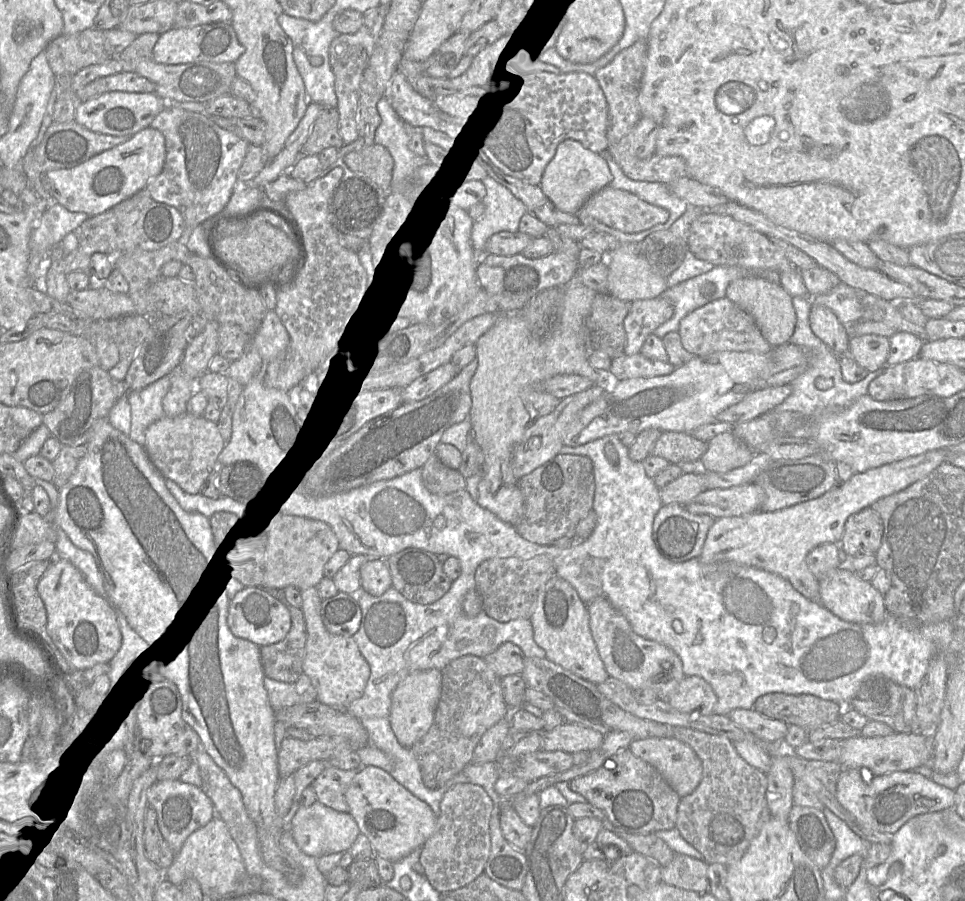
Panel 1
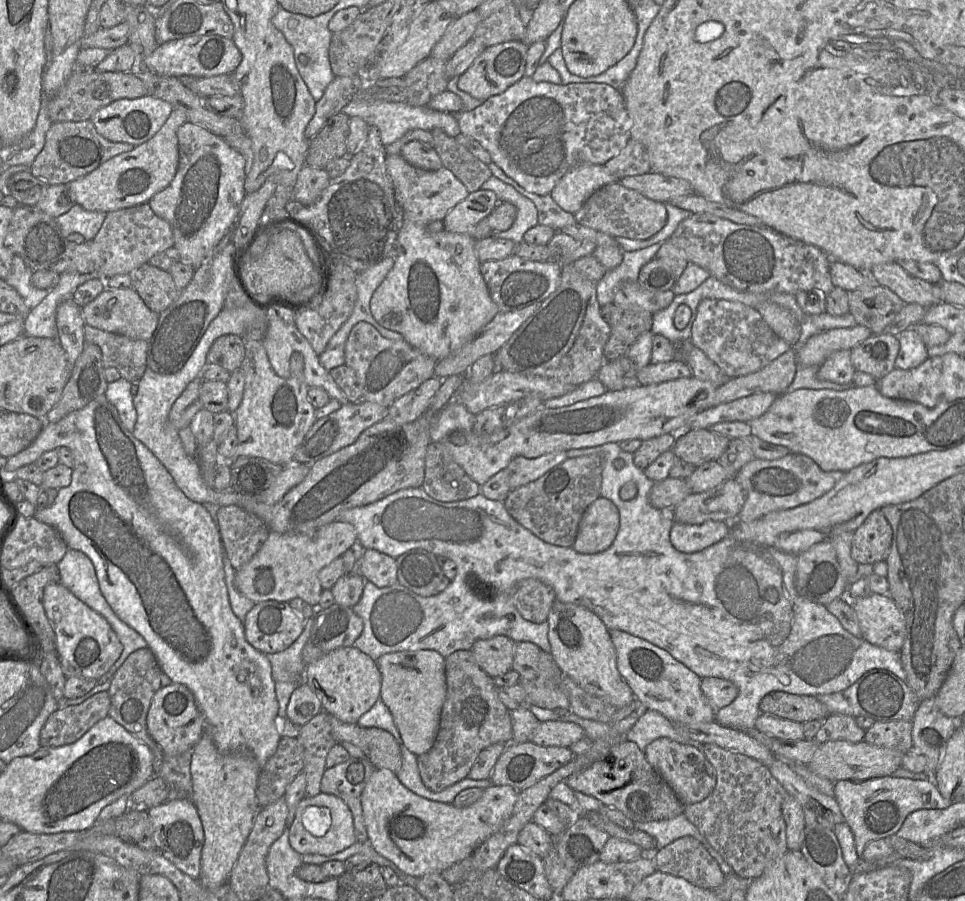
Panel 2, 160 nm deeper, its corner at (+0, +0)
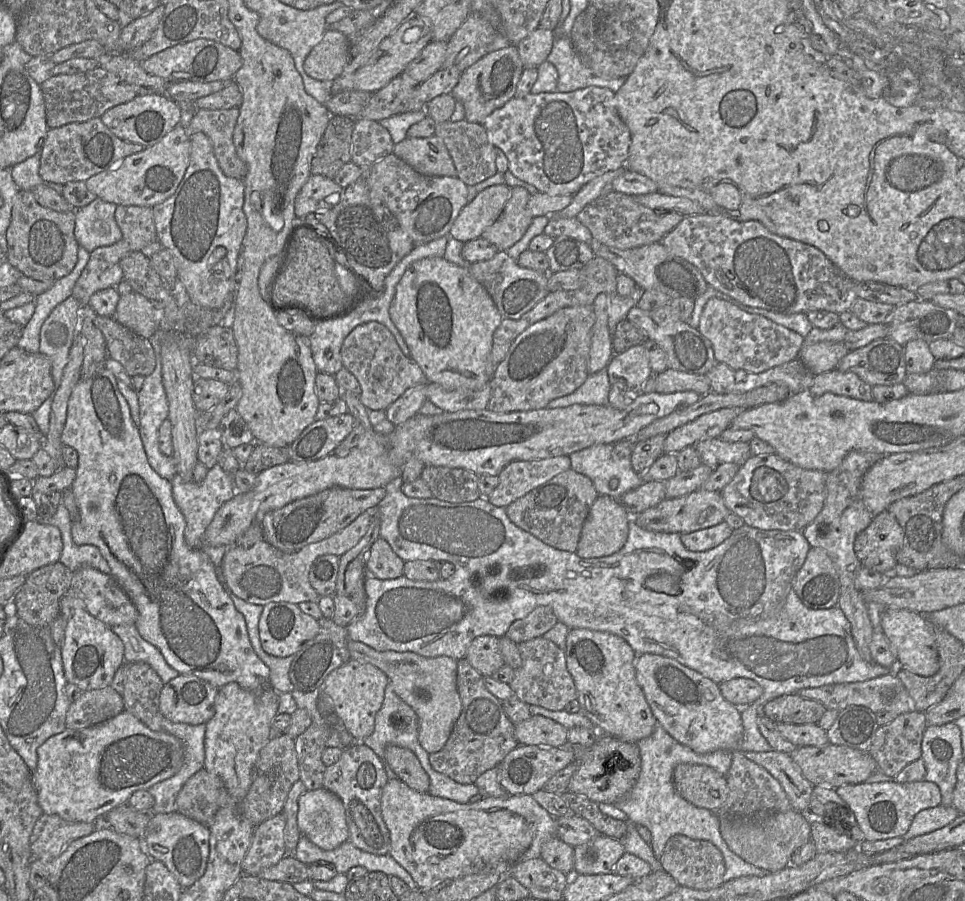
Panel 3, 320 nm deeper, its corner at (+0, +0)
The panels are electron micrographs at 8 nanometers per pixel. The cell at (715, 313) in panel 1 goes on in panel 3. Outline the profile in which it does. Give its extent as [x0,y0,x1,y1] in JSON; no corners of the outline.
[698,297,804,373]

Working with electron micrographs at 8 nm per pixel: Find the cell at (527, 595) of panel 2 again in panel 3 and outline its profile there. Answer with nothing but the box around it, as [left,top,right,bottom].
[505,606,558,644]

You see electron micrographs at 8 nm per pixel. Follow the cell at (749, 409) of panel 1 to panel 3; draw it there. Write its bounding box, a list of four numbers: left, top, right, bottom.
[663,407,745,454]

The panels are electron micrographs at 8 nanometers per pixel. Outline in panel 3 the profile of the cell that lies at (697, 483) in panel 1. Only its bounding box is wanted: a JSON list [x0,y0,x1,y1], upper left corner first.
[618,481,666,516]

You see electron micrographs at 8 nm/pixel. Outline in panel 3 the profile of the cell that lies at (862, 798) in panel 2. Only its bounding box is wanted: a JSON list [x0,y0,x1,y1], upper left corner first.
[836,780,941,841]

